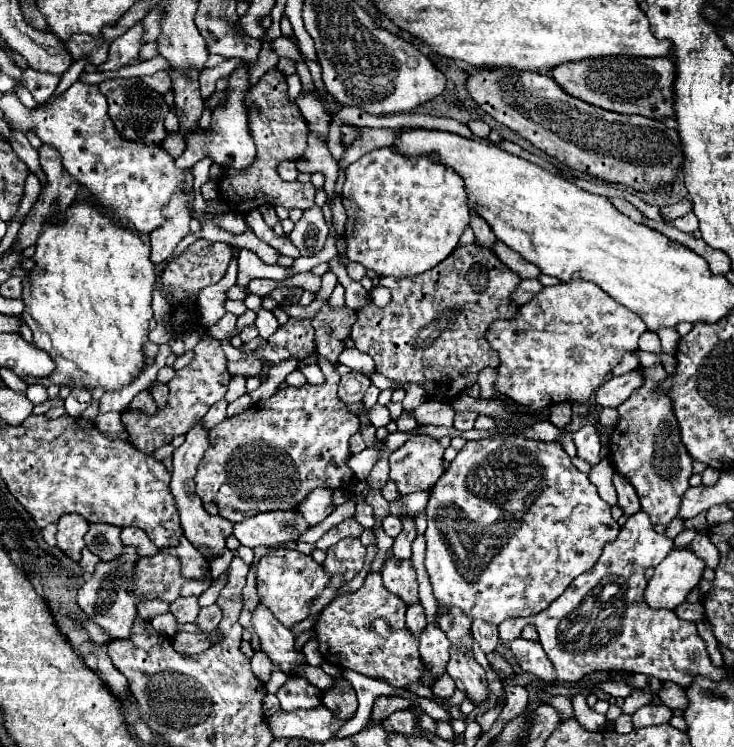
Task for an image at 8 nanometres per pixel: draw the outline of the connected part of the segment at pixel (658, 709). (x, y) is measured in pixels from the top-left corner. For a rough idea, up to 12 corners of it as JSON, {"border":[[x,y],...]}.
{"border":[[645,704],[633,714],[633,726],[665,724],[671,710]]}

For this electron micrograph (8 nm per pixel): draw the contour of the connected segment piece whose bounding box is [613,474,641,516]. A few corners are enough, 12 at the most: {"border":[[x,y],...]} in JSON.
{"border":[[619,474],[613,484],[619,496],[617,506],[625,516],[639,512],[639,498],[633,486]]}

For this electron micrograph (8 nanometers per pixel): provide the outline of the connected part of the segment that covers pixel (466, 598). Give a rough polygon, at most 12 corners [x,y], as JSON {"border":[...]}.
{"border":[[467,442],[427,502],[451,606],[539,614],[619,524],[559,442]]}

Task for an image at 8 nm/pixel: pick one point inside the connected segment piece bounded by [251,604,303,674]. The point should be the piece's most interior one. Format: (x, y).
(276, 640)

